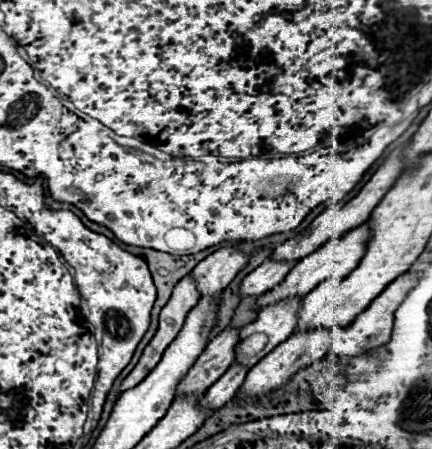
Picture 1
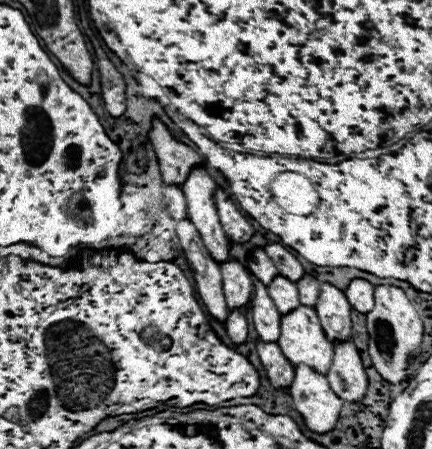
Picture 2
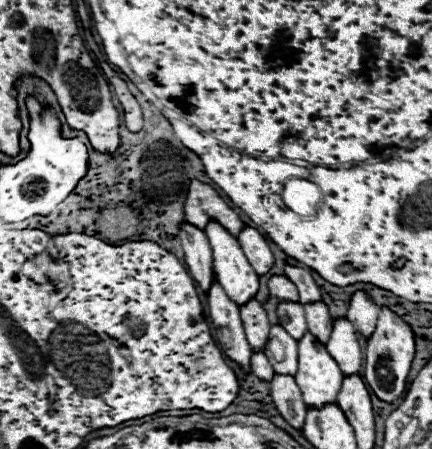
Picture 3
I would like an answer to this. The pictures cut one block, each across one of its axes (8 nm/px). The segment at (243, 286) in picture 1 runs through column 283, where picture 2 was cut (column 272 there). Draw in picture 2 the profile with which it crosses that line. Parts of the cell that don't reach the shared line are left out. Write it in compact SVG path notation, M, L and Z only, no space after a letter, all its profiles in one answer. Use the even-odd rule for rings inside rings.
M257 248L250 254L248 258L248 268L250 272L264 284L268 286L276 276L278 276L278 268L274 266L274 262L264 254L264 250Z

